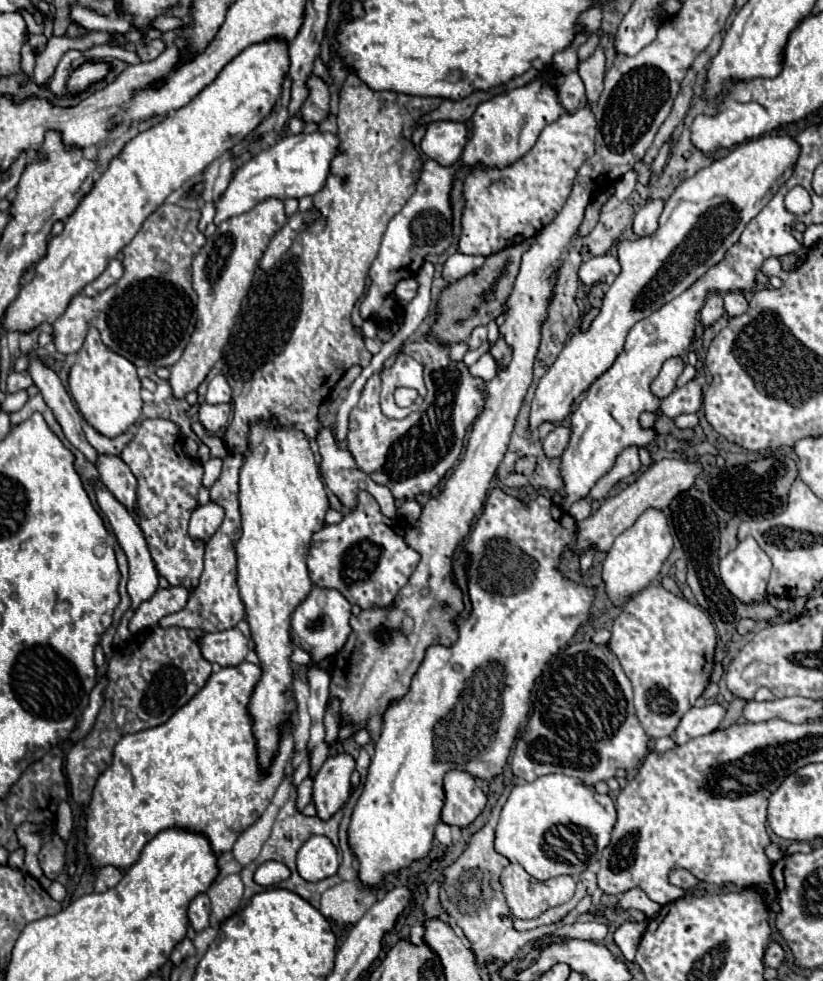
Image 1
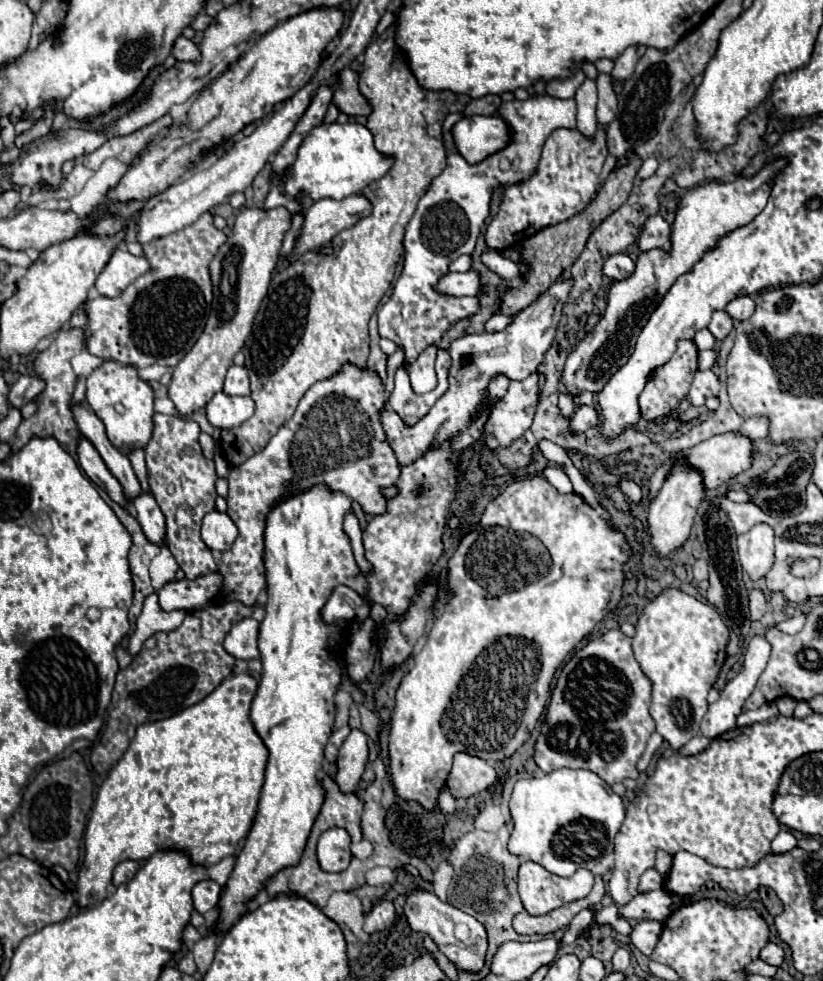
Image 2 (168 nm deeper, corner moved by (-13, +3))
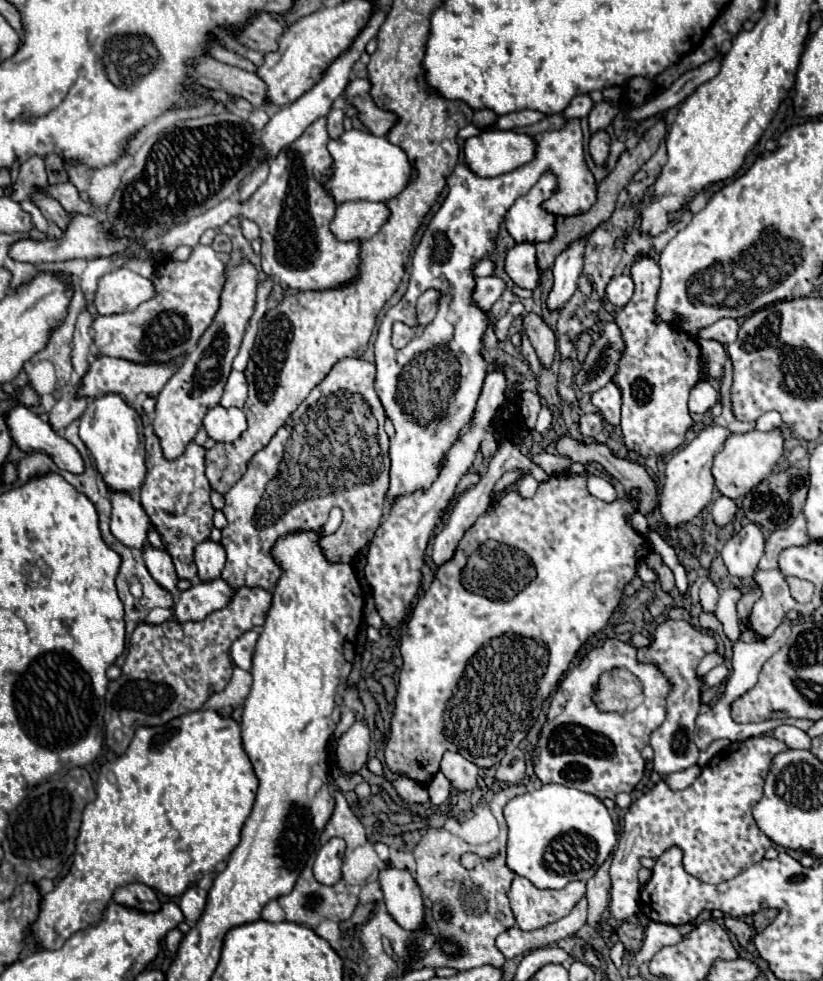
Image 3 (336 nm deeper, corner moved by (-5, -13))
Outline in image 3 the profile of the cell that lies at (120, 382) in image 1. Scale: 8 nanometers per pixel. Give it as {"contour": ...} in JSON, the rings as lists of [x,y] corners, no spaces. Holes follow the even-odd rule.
{"contour":[[[103,394],[93,398],[81,416],[79,436],[95,456],[97,470],[111,492],[135,492],[145,480],[145,436],[143,420],[135,408],[119,394]]]}

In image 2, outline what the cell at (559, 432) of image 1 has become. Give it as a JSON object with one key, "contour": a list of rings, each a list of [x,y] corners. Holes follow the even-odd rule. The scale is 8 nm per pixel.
{"contour":[[[581,406],[573,416],[571,416],[571,428],[579,434],[583,434],[585,430],[593,428],[595,424],[599,424],[599,412],[593,406]]]}

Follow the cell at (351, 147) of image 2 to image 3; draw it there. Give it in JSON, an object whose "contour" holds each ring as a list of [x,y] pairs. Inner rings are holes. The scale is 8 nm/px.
{"contour":[[[349,130],[337,140],[329,140],[329,154],[333,158],[329,178],[323,184],[323,190],[333,198],[337,206],[355,200],[383,202],[397,196],[411,178],[411,164],[405,152],[399,146],[387,142],[387,138],[373,136],[363,130]]]}

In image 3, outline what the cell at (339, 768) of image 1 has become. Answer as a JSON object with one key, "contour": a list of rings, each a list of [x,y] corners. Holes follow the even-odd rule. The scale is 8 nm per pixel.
{"contour":[[[357,720],[339,740],[337,744],[337,768],[343,774],[349,772],[359,772],[363,768],[363,764],[367,762],[367,754],[369,754],[369,728],[365,724],[365,720]]]}

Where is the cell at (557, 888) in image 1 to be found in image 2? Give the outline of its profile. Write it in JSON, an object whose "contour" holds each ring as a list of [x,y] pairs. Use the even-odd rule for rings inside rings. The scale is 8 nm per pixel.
{"contour":[[[523,862],[521,868],[519,868],[517,884],[519,884],[519,896],[521,896],[521,902],[523,902],[525,910],[531,916],[543,916],[543,914],[547,914],[547,912],[551,912],[551,910],[555,910],[555,908],[559,908],[563,904],[585,898],[593,888],[593,874],[589,870],[585,870],[585,868],[579,868],[573,876],[561,878],[557,874],[547,872],[537,862]]]}

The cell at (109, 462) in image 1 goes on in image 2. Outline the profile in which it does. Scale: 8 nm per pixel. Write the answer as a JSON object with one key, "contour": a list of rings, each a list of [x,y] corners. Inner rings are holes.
{"contour":[[[141,494],[139,498],[135,498],[133,506],[135,506],[137,520],[139,520],[147,540],[151,540],[151,544],[157,544],[157,546],[165,548],[165,516],[159,510],[153,496],[151,494]]]}

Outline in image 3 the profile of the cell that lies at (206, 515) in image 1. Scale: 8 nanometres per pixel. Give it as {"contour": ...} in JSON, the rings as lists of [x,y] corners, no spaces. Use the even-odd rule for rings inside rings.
{"contour":[[[213,540],[199,542],[195,546],[195,564],[197,564],[201,580],[219,578],[223,566],[225,566],[225,548]]]}

